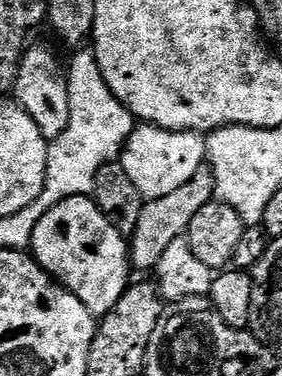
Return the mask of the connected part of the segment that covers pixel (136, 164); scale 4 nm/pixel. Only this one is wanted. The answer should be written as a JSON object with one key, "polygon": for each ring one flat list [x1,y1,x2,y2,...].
{"polygon":[[139,125,123,146,121,162,144,200,160,199,185,185,208,162,207,140,197,131,167,131,163,127]]}

